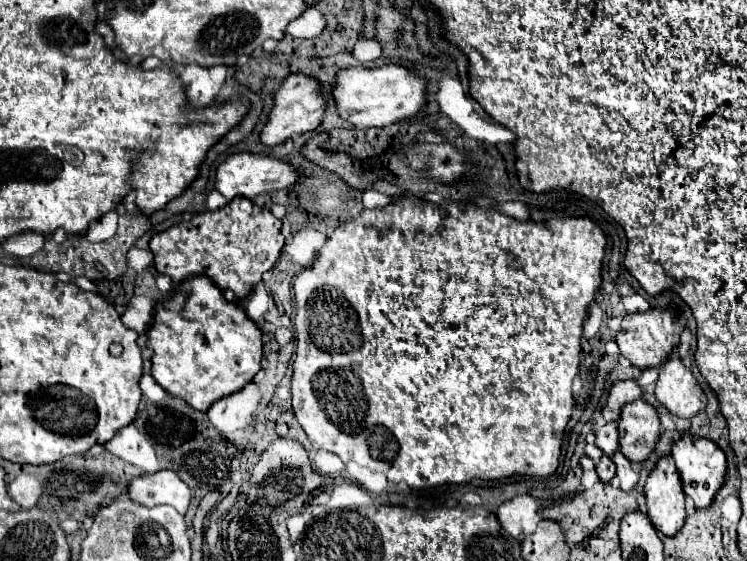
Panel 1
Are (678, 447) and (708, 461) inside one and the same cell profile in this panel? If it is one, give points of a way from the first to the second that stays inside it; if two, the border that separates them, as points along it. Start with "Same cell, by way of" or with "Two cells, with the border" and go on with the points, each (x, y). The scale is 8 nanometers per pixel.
Same cell, by way of (693, 456)

